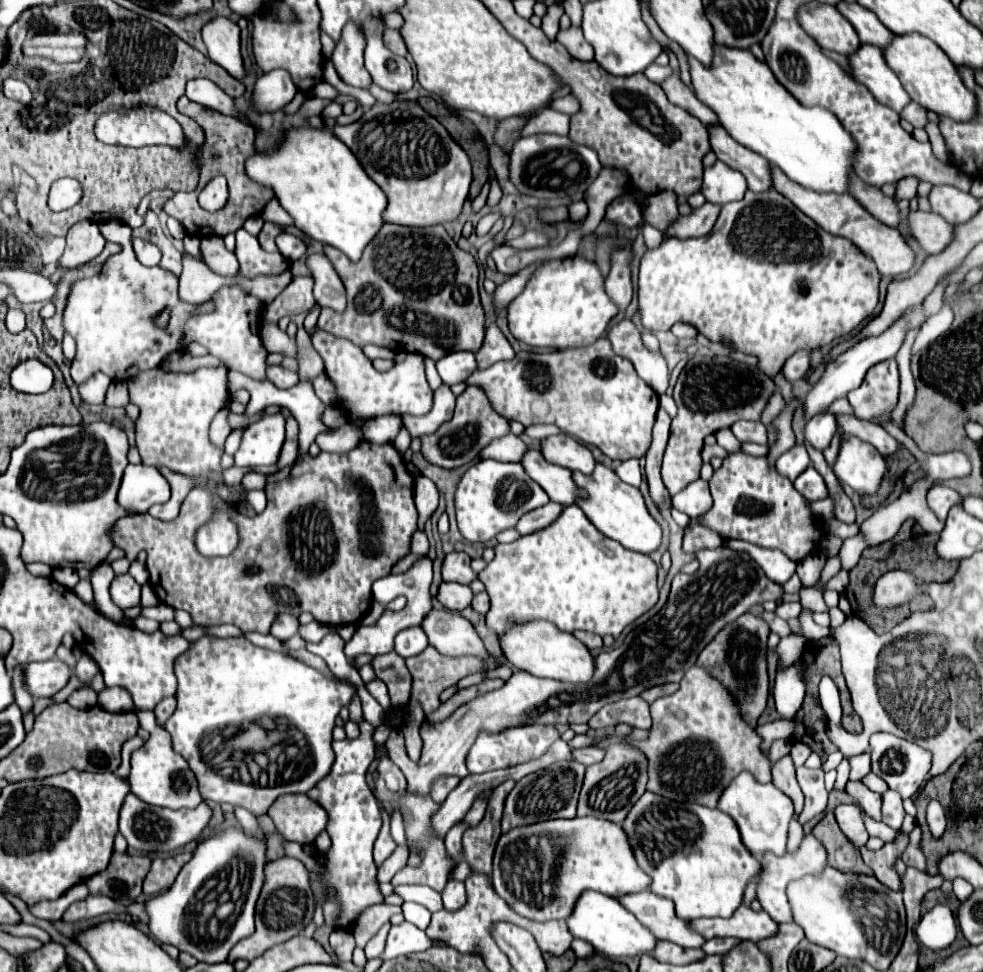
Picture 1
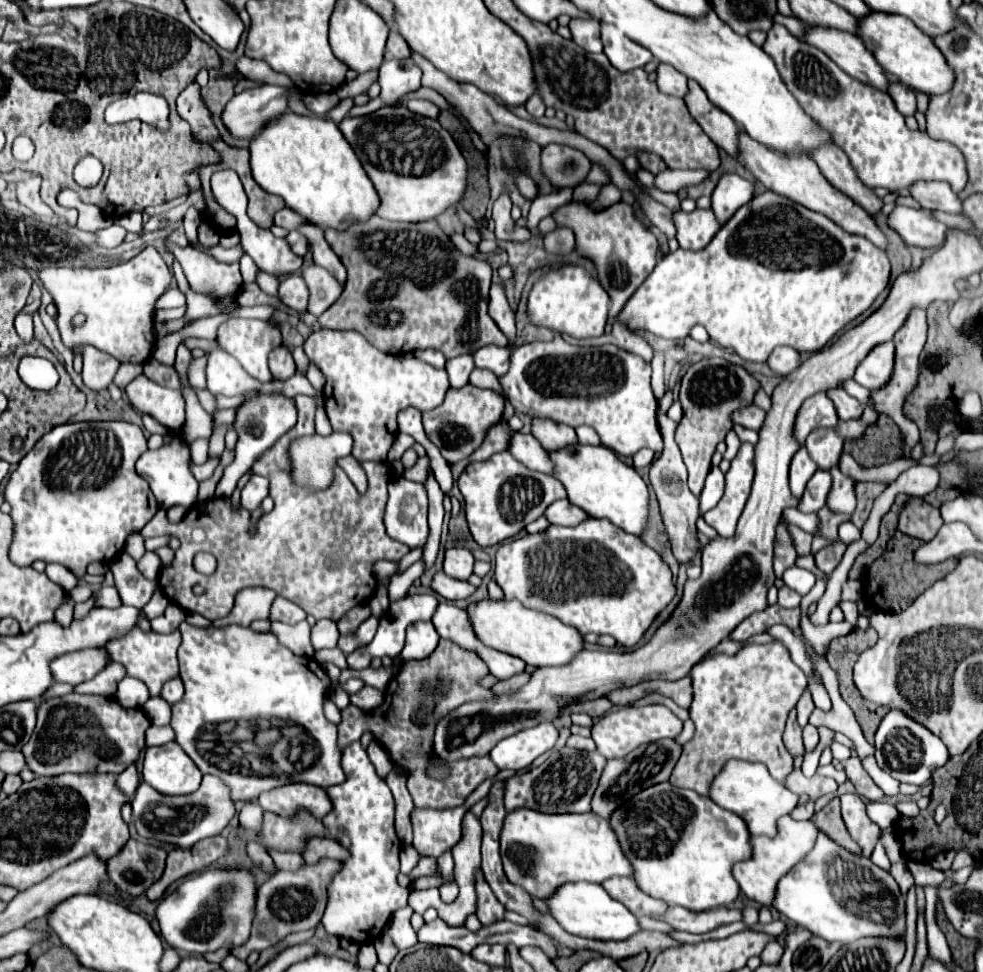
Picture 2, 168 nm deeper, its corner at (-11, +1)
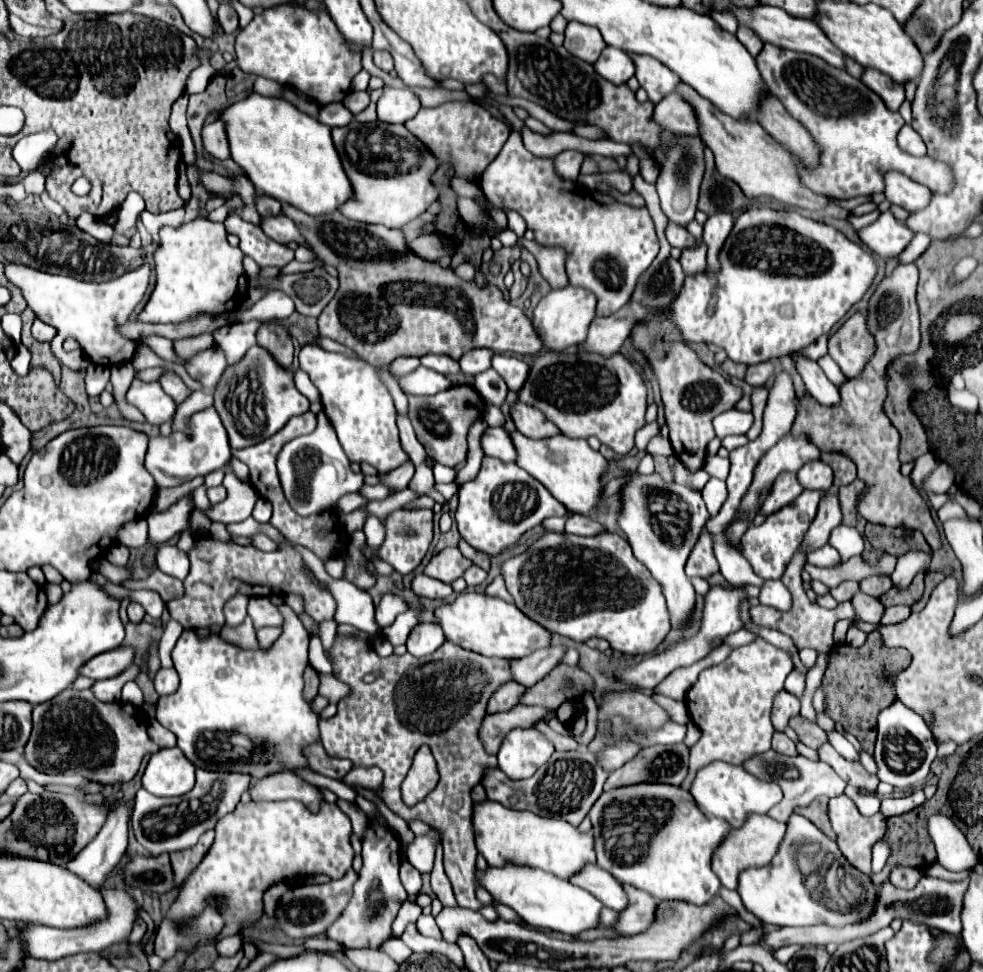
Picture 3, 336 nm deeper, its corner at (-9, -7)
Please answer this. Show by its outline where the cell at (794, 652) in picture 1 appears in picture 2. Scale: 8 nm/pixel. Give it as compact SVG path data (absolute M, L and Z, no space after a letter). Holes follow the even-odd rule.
M769 642L763 646L747 644L733 656L723 652L707 654L699 664L693 666L691 680L693 704L689 708L689 716L695 724L695 736L687 744L683 744L681 758L675 764L669 782L677 788L689 788L699 792L701 796L709 796L711 780L715 780L715 776L725 768L727 760L745 760L765 764L769 768L769 774L783 784L793 770L793 758L783 746L785 720L807 688L807 678L803 670L791 660L789 650L781 642Z

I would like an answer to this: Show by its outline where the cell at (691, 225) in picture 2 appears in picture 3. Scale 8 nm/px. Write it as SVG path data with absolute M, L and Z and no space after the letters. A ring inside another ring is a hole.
M699 242L699 248L683 250L683 254L681 254L681 266L683 266L685 274L701 274L701 272L705 272L705 268L707 268L705 250L707 248L705 248L703 242Z

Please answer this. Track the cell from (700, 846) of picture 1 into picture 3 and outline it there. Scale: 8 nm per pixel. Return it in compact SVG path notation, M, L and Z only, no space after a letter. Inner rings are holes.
M629 784L627 788L611 788L593 804L589 818L593 824L597 866L613 874L619 882L633 884L657 900L687 900L699 906L719 892L721 882L711 870L711 856L731 826L721 818L705 816L693 796L683 788L669 784Z

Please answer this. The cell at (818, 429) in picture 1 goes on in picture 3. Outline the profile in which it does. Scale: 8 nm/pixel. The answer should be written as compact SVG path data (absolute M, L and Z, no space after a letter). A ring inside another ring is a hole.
M815 460L815 462L805 464L797 472L797 478L801 480L801 484L803 484L805 490L823 492L823 490L827 490L833 484L833 470L825 462Z

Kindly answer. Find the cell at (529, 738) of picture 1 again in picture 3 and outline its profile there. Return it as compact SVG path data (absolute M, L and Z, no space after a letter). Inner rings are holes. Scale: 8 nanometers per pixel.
M513 728L499 746L499 768L513 780L533 776L555 752L553 744L535 728Z

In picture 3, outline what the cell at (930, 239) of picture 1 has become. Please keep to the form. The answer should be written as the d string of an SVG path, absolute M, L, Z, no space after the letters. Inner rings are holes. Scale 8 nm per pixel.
M881 212L873 224L857 230L857 236L877 256L893 258L905 250L913 238L913 232L897 222L891 212Z

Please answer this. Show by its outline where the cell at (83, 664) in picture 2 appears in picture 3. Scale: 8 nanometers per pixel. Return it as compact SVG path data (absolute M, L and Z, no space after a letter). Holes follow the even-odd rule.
M119 646L115 650L109 650L109 652L103 652L103 654L97 654L95 658L91 658L81 668L81 676L89 676L93 680L113 678L113 676L121 674L127 666L131 666L133 658L135 658L135 648Z

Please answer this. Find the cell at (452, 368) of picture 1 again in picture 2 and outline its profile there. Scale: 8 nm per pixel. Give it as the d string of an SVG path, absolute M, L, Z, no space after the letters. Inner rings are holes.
M483 346L477 352L473 352L473 362L475 368L485 368L491 370L493 374L501 376L507 372L509 368L509 348L499 348L499 346Z

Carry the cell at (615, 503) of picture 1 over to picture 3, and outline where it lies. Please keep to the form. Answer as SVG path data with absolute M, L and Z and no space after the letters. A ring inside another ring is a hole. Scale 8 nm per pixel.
M511 432L511 440L517 452L515 464L537 478L567 510L593 516L601 510L601 474L607 470L607 460L589 448L587 440L569 438L565 434L549 436L545 440L529 440L521 432Z

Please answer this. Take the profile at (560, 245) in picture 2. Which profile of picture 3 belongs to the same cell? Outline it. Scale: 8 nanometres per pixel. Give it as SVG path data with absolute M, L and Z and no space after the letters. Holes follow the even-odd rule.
M522 240L522 246L529 250L537 262L543 278L551 284L551 288L565 288L569 284L565 274L565 250L561 248L543 248L535 240Z

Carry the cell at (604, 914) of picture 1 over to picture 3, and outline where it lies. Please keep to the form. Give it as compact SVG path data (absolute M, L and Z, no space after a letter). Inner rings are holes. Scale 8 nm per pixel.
M505 864L505 868L475 868L475 876L477 884L483 886L493 896L493 900L513 908L525 922L533 926L549 926L563 934L577 934L599 924L599 910L603 908L601 902L587 890L573 886L567 880L561 880L549 872L541 872L529 866L513 868L511 864Z

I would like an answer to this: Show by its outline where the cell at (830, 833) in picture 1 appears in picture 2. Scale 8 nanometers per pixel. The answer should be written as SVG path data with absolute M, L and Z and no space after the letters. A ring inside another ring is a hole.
M833 798L821 812L817 812L811 822L823 830L831 840L835 840L837 844L841 844L843 848L847 848L853 854L861 854L859 846L855 844L855 840L849 836L843 818L841 818L841 808L839 808L839 798Z

